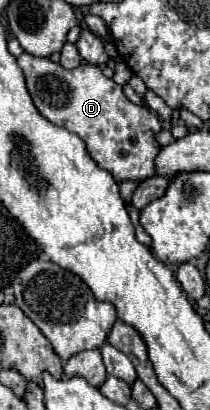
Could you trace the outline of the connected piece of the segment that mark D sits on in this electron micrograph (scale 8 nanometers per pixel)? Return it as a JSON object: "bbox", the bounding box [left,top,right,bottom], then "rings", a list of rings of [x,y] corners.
{"bbox":[18,52,160,182],"rings":[[[26,52],[18,58],[18,66],[24,72],[26,88],[38,112],[52,124],[78,134],[98,168],[108,170],[116,182],[144,180],[154,174],[154,158],[160,150],[156,142],[156,134],[160,132],[158,116],[146,106],[132,104],[128,98],[126,108],[122,108],[122,86],[106,78],[98,66],[82,64],[74,70],[64,70],[50,58],[28,56]]]}

